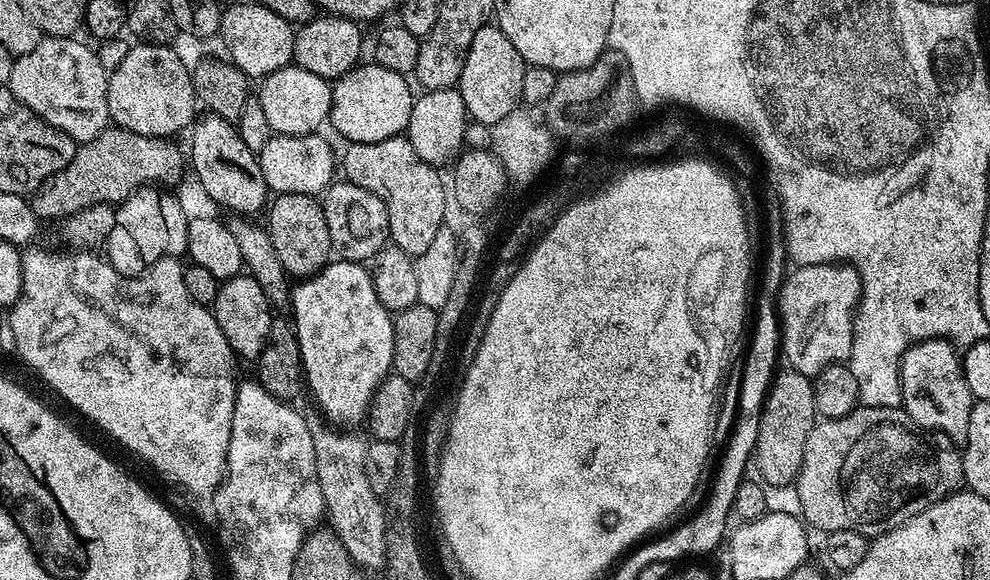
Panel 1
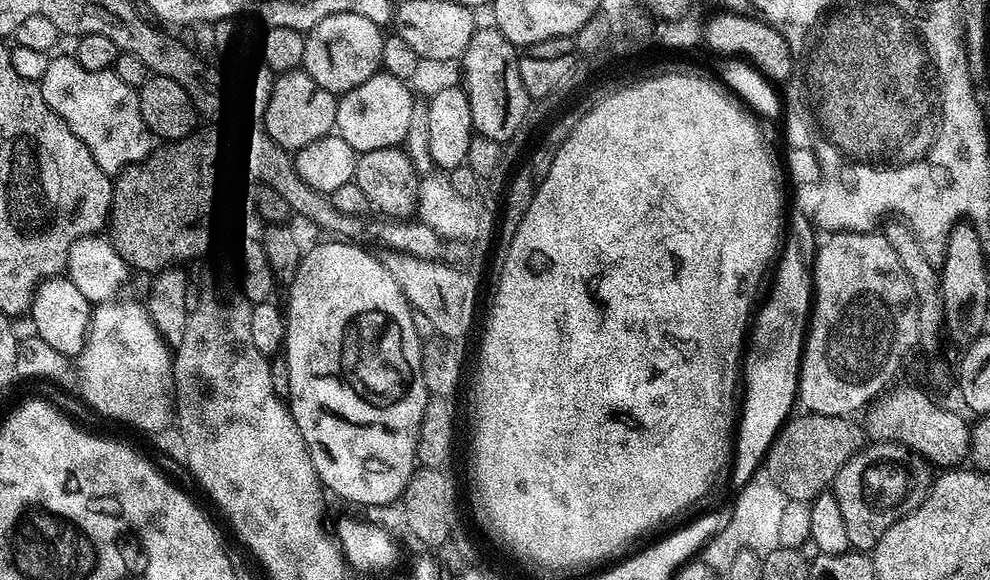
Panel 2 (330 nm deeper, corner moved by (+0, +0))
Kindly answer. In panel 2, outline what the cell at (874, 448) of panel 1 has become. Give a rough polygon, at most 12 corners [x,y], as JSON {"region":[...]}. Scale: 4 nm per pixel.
{"region":[[869,443],[834,491],[855,551],[871,553],[927,498],[924,457]]}

